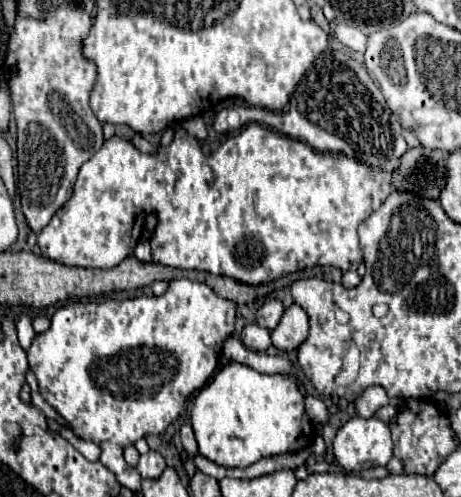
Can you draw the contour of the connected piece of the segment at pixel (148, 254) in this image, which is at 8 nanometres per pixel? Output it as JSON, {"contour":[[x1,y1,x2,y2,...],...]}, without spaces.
{"contour":[[140,240,137,243,134,256,142,262,152,262,152,251,148,240]]}

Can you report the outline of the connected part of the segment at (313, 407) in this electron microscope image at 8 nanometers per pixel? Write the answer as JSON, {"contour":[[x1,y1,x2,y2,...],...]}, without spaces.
{"contour":[[306,396,304,404,306,404,306,412,308,412,308,416,310,416,314,422,324,424,324,422,328,420,328,416,330,416,330,414,328,414,328,408,326,408,326,404,324,404,320,398]]}

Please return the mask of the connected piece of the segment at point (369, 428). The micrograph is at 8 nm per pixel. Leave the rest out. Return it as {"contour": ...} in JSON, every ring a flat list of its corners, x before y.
{"contour":[[354,416,338,430,338,434,332,442,332,448,334,448,334,456,336,456,338,464,346,472,360,472,360,470,368,470,368,468,374,468,374,466,386,466,392,458,390,428,388,428,386,422,382,422,378,418]]}

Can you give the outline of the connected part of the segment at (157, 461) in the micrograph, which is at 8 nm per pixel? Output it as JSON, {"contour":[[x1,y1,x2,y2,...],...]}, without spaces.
{"contour":[[150,450,144,456,140,456,138,472,142,474,142,478,158,478,165,468,165,459,158,452,154,452,154,450]]}

